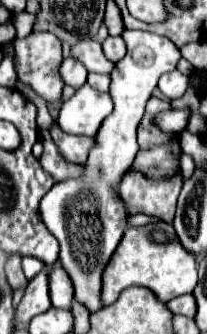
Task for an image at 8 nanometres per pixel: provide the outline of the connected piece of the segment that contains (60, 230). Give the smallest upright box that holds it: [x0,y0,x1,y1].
[40,29,182,313]

